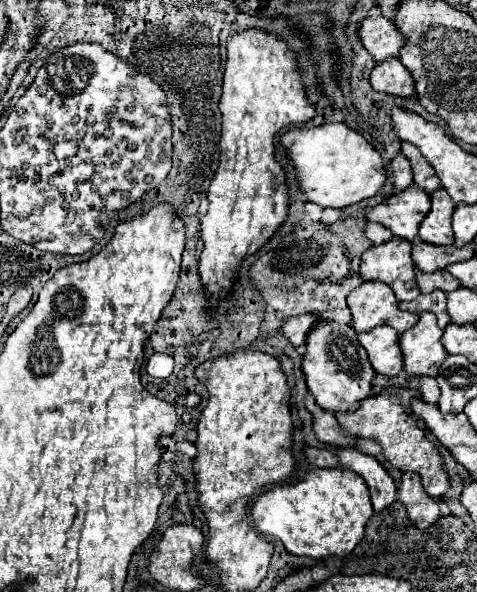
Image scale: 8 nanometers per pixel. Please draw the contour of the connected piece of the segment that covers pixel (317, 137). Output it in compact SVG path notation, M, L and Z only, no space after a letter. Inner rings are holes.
M346 123L296 127L282 137L282 145L298 169L306 199L322 207L342 209L352 203L370 199L382 189L386 181L386 167L380 153Z

